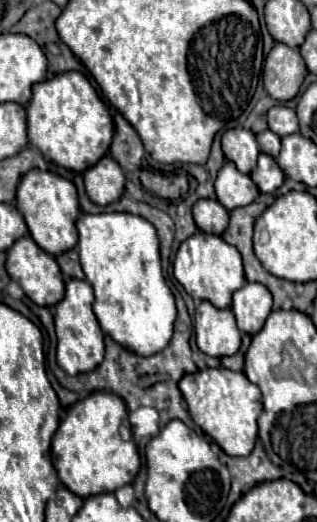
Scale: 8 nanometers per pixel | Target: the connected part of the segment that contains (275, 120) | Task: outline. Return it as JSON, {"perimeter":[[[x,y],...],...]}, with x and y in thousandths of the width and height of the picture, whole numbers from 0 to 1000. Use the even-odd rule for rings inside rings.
{"perimeter":[[[874,201],[874,205],[849,209],[842,228],[849,228],[849,247],[861,255],[874,255],[880,262],[899,262],[899,259],[918,259],[918,255],[943,255],[937,220],[931,220],[924,209],[912,209],[899,201]]]}

